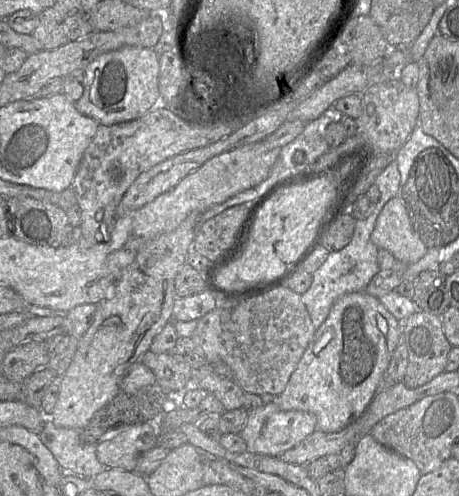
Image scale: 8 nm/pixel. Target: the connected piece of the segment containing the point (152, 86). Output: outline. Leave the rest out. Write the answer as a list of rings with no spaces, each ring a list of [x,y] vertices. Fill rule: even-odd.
[[[125,46],[104,53],[85,68],[84,92],[75,107],[101,125],[139,118],[160,104],[159,73],[159,55],[153,48]]]

